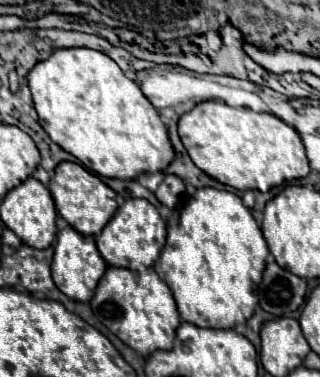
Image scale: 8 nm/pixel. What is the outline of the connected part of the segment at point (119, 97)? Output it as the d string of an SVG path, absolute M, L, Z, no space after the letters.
M88 47L54 49L48 59L38 61L30 69L26 79L42 129L56 145L74 155L88 171L100 177L136 179L140 173L164 171L166 163L174 159L174 151L170 151L170 139L158 111L150 107L150 101L142 95L140 87L128 79L122 69L102 51Z

